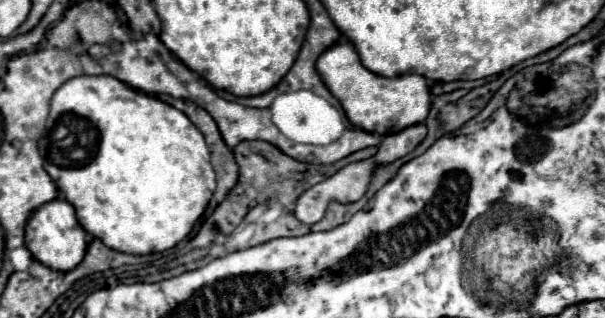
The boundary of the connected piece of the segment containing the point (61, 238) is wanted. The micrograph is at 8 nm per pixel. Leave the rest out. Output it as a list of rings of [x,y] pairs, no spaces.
[[[64,199],[48,201],[40,209],[36,209],[26,225],[26,249],[32,253],[36,261],[54,271],[74,269],[84,257],[86,245],[88,245],[88,233],[78,225],[74,207]]]

